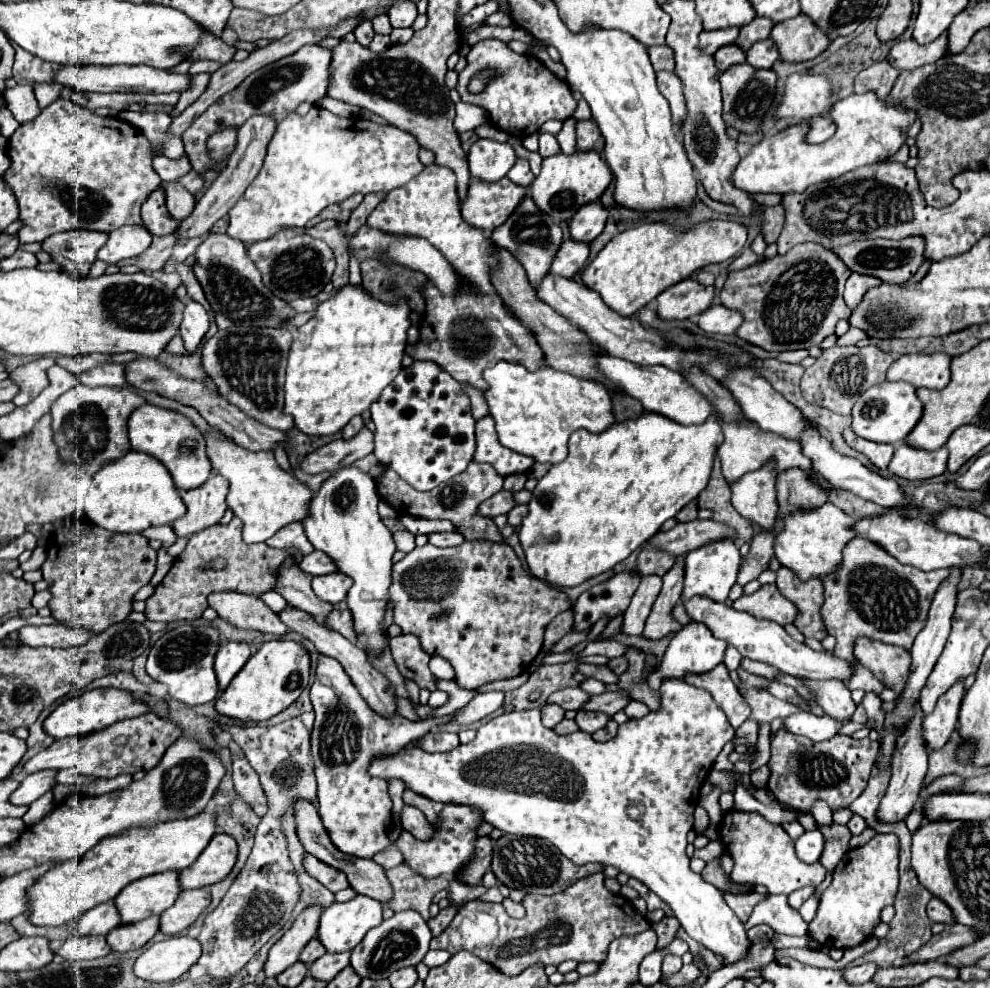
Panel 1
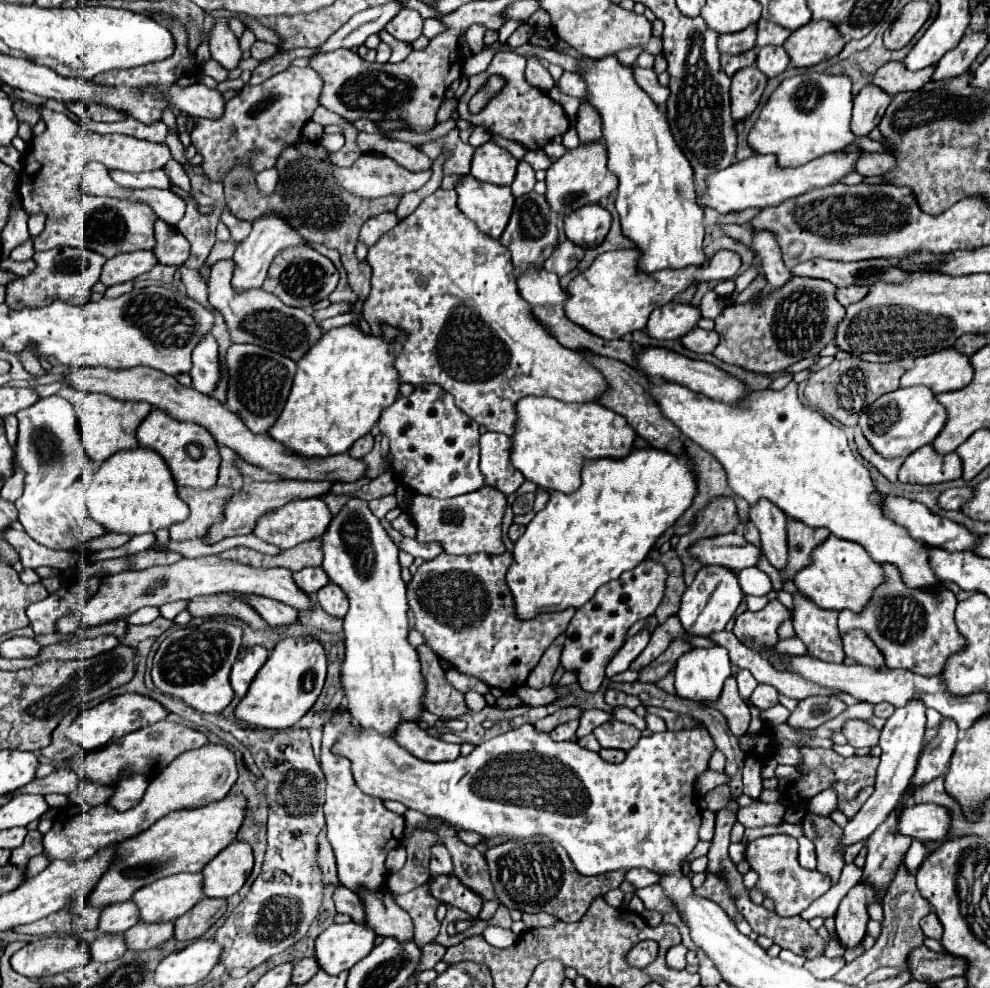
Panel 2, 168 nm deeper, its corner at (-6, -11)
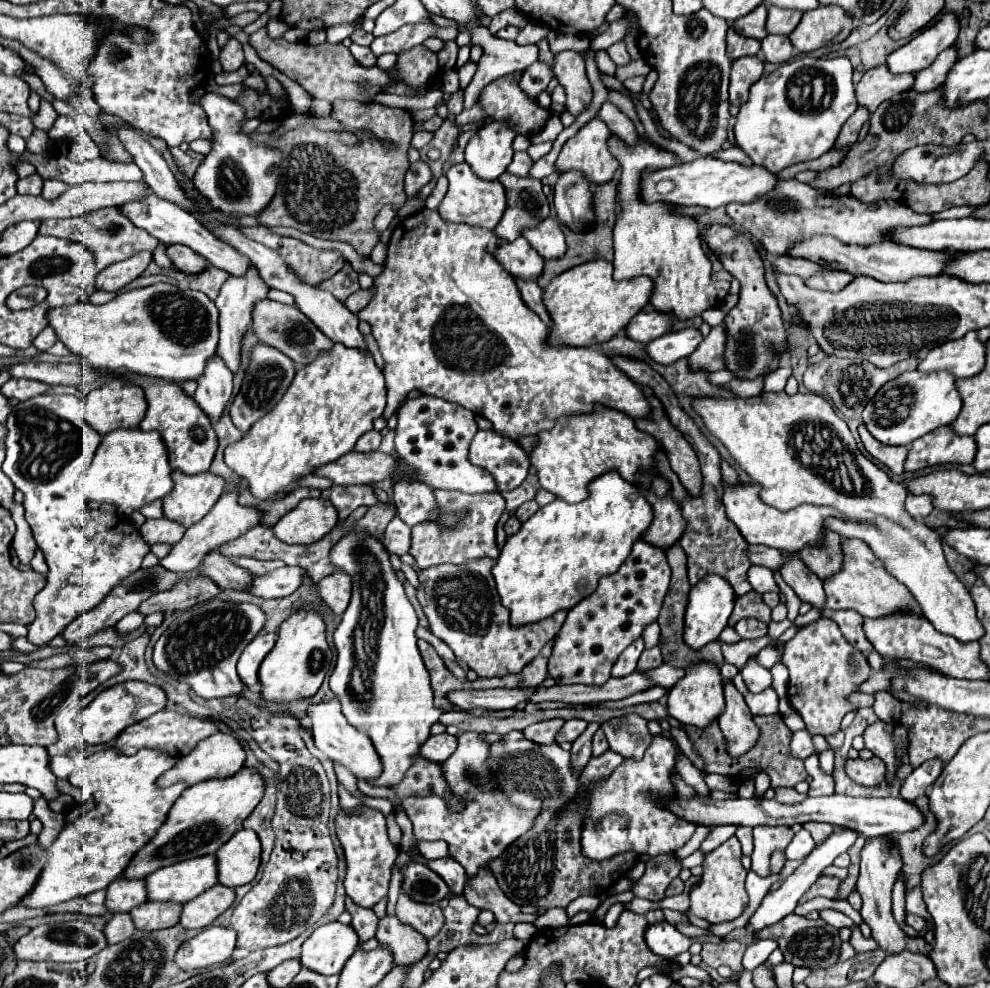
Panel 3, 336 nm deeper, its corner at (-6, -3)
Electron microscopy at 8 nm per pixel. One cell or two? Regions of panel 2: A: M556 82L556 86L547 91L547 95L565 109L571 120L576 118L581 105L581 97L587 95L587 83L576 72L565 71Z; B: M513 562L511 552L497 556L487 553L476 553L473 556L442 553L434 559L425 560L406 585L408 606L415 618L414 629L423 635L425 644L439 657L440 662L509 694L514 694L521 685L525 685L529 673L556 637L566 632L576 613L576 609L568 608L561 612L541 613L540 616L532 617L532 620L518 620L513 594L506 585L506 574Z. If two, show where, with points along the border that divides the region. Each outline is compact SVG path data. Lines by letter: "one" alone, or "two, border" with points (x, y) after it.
A: two, border (555, 87), (565, 94), (580, 99)
B: one

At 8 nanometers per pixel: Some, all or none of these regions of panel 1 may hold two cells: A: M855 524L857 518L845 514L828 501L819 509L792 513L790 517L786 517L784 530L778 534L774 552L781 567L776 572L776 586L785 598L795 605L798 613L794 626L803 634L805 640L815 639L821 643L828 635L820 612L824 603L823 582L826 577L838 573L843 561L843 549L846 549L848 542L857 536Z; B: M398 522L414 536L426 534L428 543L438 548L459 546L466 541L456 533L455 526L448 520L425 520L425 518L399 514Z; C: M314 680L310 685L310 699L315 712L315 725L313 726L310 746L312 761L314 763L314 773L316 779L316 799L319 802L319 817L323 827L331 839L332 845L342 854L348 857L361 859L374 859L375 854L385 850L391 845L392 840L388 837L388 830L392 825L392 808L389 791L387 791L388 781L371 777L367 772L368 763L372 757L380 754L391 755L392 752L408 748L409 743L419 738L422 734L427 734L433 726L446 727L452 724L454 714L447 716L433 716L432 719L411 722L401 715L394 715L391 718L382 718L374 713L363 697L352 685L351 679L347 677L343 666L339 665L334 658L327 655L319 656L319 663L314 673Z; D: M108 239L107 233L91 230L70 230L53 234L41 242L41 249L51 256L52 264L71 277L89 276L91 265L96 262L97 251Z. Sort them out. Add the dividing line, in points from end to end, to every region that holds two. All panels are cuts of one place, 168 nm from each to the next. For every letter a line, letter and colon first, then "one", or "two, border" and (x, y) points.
A: two, border (781, 566), (791, 570), (803, 581), (810, 578), (818, 578), (822, 582)
B: two, border (454, 531), (432, 531), (426, 534)
C: one
D: one

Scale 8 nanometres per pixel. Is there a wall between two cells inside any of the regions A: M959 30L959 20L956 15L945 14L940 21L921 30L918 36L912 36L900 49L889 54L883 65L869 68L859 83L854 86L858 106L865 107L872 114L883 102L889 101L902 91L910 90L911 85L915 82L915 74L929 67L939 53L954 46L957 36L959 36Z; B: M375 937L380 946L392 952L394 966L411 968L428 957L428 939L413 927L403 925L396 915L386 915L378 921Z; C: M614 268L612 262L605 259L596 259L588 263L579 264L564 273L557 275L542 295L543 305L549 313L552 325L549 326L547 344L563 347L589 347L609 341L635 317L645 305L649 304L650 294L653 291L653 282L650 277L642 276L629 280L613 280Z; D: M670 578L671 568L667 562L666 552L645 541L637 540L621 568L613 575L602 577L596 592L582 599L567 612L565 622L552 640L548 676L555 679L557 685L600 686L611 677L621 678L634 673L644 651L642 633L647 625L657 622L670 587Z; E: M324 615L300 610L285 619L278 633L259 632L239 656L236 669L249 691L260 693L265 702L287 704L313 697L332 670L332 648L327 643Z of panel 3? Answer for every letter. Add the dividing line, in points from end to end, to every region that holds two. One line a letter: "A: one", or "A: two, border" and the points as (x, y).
A: two, border (883, 64), (896, 74), (905, 72), (914, 74)
B: one
C: one
D: two, border (640, 638), (637, 638), (617, 657), (611, 667), (611, 676)
E: two, border (277, 633), (273, 647), (260, 662), (257, 674), (261, 688), (260, 692)

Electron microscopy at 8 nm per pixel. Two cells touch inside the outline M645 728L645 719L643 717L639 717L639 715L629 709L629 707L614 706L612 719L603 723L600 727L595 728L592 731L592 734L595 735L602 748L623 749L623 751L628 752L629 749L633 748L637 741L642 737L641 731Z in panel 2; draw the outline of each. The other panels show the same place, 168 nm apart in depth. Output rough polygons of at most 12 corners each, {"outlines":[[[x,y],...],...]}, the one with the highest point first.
{"outlines":[[[614,706],[612,718],[634,725],[641,731],[645,719],[629,707]],[[609,719],[592,731],[602,748],[628,752],[642,737],[634,725]]]}

